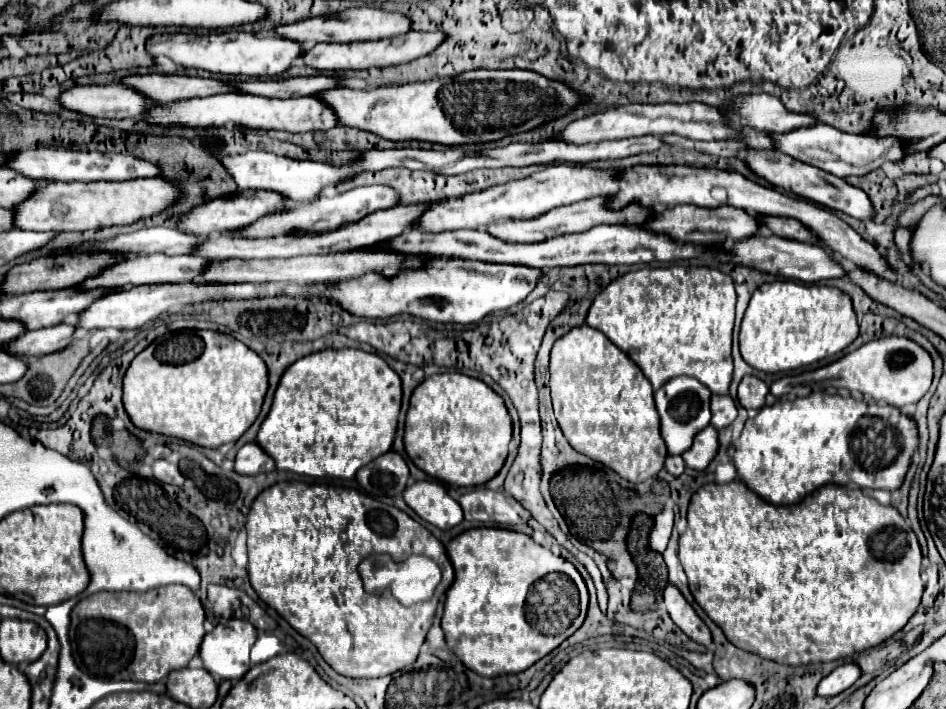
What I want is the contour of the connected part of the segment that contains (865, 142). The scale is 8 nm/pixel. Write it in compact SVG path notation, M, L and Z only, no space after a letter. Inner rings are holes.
M812 125L812 129L794 129L792 133L776 133L776 145L780 145L780 149L776 151L782 151L782 153L788 153L808 165L814 165L814 167L820 167L836 177L848 177L848 175L866 175L874 169L878 169L884 161L898 161L902 159L906 153L904 153L904 147L902 143L898 143L894 137L884 137L884 139L874 139L874 137L866 137L866 135L848 135L848 133L842 133L830 125Z

